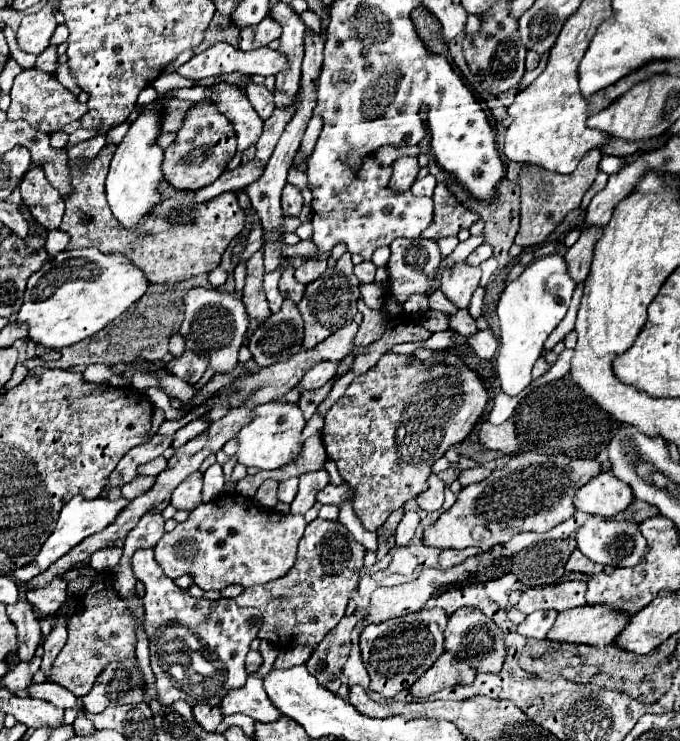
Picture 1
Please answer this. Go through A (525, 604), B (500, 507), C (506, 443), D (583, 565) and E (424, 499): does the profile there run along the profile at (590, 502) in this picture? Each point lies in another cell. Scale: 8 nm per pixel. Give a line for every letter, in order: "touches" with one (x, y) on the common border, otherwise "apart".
A: apart
B: touches (582, 486)
C: apart
D: apart
E: apart

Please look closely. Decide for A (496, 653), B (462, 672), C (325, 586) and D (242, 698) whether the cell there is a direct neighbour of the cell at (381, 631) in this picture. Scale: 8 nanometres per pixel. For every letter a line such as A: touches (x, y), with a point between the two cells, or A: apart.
A: touches (443, 633)
B: touches (427, 669)
C: apart
D: apart

